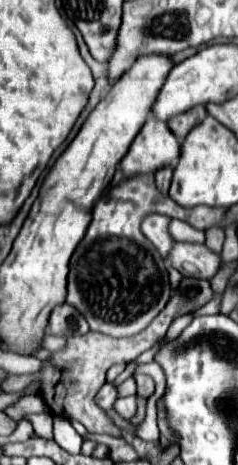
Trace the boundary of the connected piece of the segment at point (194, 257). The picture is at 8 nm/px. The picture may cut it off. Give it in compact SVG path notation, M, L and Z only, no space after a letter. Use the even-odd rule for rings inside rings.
M174 241L166 259L184 277L196 277L196 279L212 279L212 275L216 275L220 267L220 255L212 253L202 243Z

